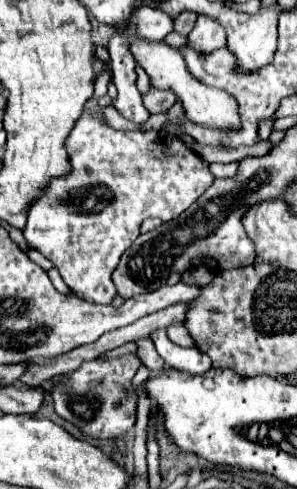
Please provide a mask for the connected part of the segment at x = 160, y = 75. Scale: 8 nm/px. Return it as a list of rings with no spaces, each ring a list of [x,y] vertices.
[[[132,41],[132,53],[136,57],[136,61],[146,69],[146,73],[150,75],[150,83],[160,87],[160,89],[172,89],[176,93],[176,97],[182,101],[186,117],[194,123],[202,123],[208,127],[216,127],[216,129],[236,129],[238,127],[238,113],[236,113],[236,101],[222,89],[214,89],[208,87],[200,81],[196,81],[184,63],[184,57],[180,55],[178,49],[168,47],[162,41]]]

